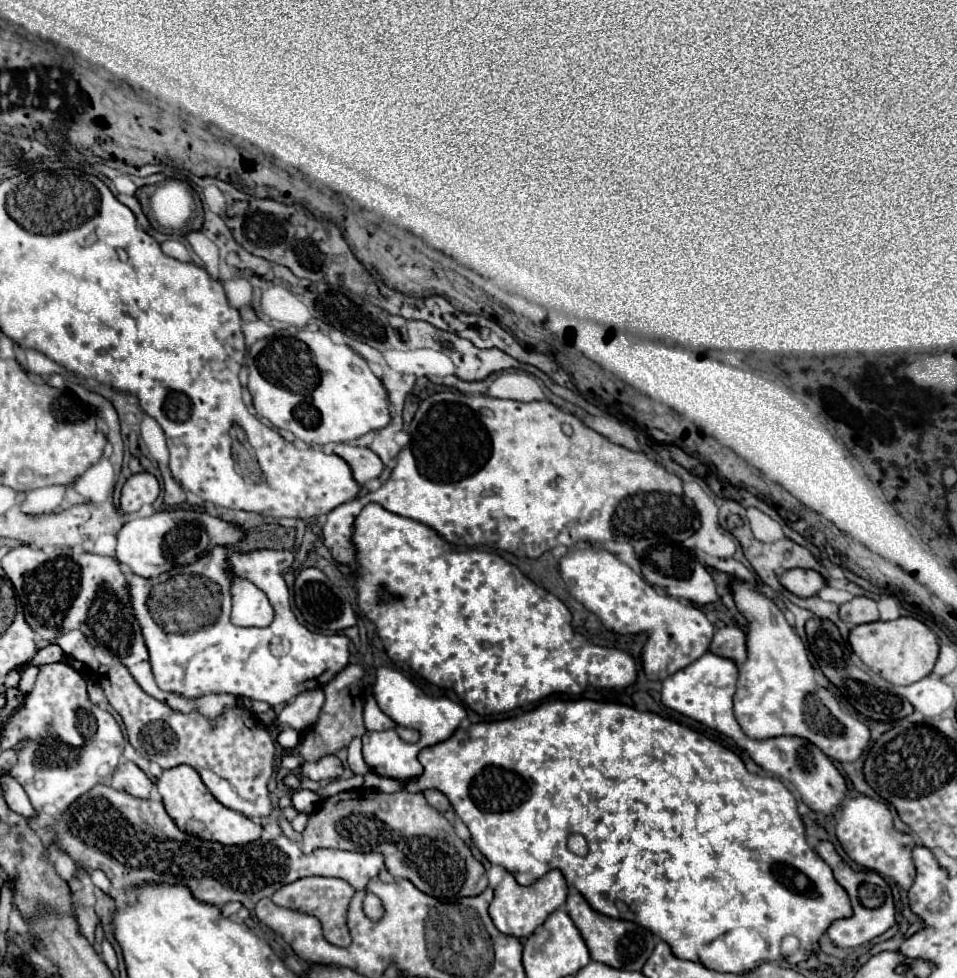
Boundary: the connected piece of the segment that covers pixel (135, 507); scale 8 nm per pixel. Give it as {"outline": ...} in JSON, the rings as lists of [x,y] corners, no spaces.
{"outline":[[[137,473],[137,475],[129,477],[127,483],[123,485],[119,509],[125,515],[131,515],[131,513],[139,511],[143,505],[153,503],[159,497],[159,491],[161,491],[161,487],[159,487],[159,481],[155,479],[155,475]]]}

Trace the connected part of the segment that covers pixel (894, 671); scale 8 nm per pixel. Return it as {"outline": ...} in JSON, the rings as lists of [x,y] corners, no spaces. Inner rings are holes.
{"outline":[[[899,617],[895,621],[875,621],[851,629],[849,643],[857,657],[883,679],[893,685],[911,685],[927,677],[937,661],[939,643],[935,633],[913,617]]]}

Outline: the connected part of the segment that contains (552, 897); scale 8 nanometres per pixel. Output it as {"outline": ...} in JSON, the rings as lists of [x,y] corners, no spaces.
{"outline":[[[557,869],[545,873],[541,879],[537,879],[529,887],[519,885],[511,873],[505,873],[501,883],[495,887],[495,899],[489,907],[489,915],[495,923],[495,927],[503,935],[529,937],[555,909],[565,905],[565,899],[567,899],[567,883]]]}

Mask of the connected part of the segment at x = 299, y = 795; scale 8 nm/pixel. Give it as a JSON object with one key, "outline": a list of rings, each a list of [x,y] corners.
{"outline":[[[297,791],[291,795],[291,799],[293,799],[293,807],[301,813],[307,813],[307,815],[313,813],[321,803],[317,793],[313,793],[313,791]]]}

